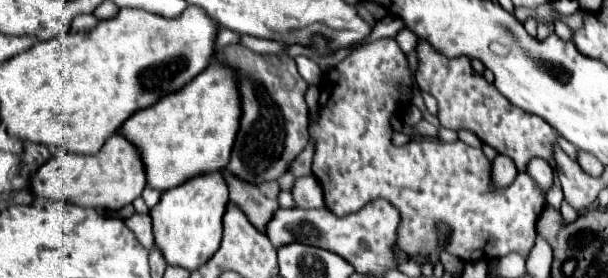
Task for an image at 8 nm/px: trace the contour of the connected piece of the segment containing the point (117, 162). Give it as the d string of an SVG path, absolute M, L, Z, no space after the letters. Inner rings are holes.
M121 134L109 138L109 142L101 148L101 152L93 156L65 154L65 150L57 150L53 158L47 164L43 164L31 178L31 190L35 196L43 196L49 200L63 200L83 208L109 208L109 210L121 210L125 204L131 204L135 198L141 196L145 186L147 176L139 150Z

